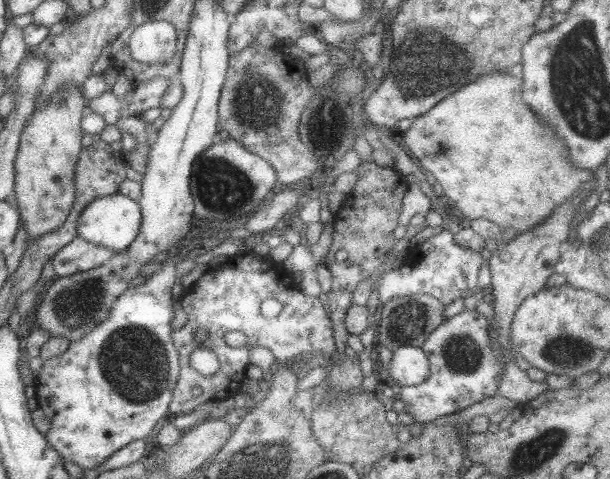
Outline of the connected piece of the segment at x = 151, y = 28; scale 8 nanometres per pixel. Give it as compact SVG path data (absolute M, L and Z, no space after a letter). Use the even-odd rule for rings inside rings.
M165 21L150 22L139 27L131 38L132 51L137 60L146 64L167 64L177 55L177 29Z

